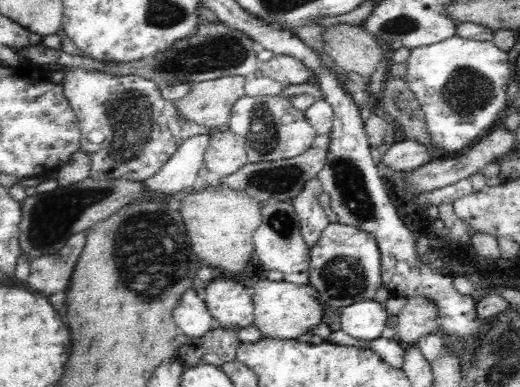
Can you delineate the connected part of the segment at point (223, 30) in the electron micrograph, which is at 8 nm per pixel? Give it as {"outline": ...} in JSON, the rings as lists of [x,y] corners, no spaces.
{"outline":[[[216,20],[215,22],[200,21],[193,34],[185,38],[179,38],[171,43],[168,49],[160,53],[136,61],[106,64],[90,56],[72,55],[61,49],[56,50],[43,45],[28,46],[21,51],[21,55],[27,57],[31,63],[38,63],[42,66],[49,63],[58,63],[58,65],[70,70],[101,72],[111,77],[139,76],[155,84],[166,82],[170,86],[211,81],[225,76],[249,78],[258,70],[260,64],[256,52],[257,48],[257,43],[251,36],[236,28],[224,27],[220,20]]]}

